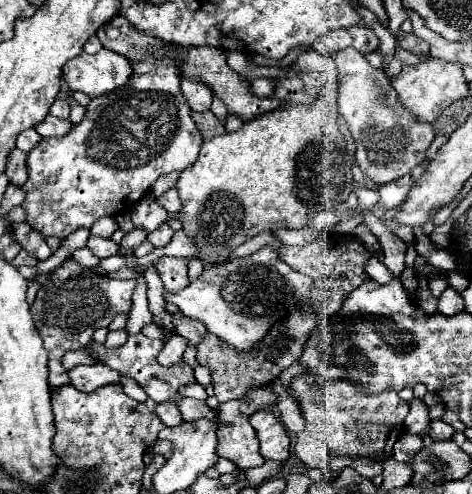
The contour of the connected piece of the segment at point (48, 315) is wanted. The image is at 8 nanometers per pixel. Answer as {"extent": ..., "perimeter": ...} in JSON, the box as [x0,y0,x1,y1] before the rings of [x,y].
{"extent":[31,260,135,388],"perimeter":[[[65,260],[51,276],[47,284],[41,286],[37,298],[31,306],[39,336],[43,338],[43,348],[49,354],[49,384],[59,388],[71,384],[69,372],[63,368],[61,358],[69,350],[85,348],[97,328],[107,328],[109,322],[119,312],[129,312],[131,296],[135,292],[135,280],[113,280],[105,274],[91,272],[73,260]]]}

